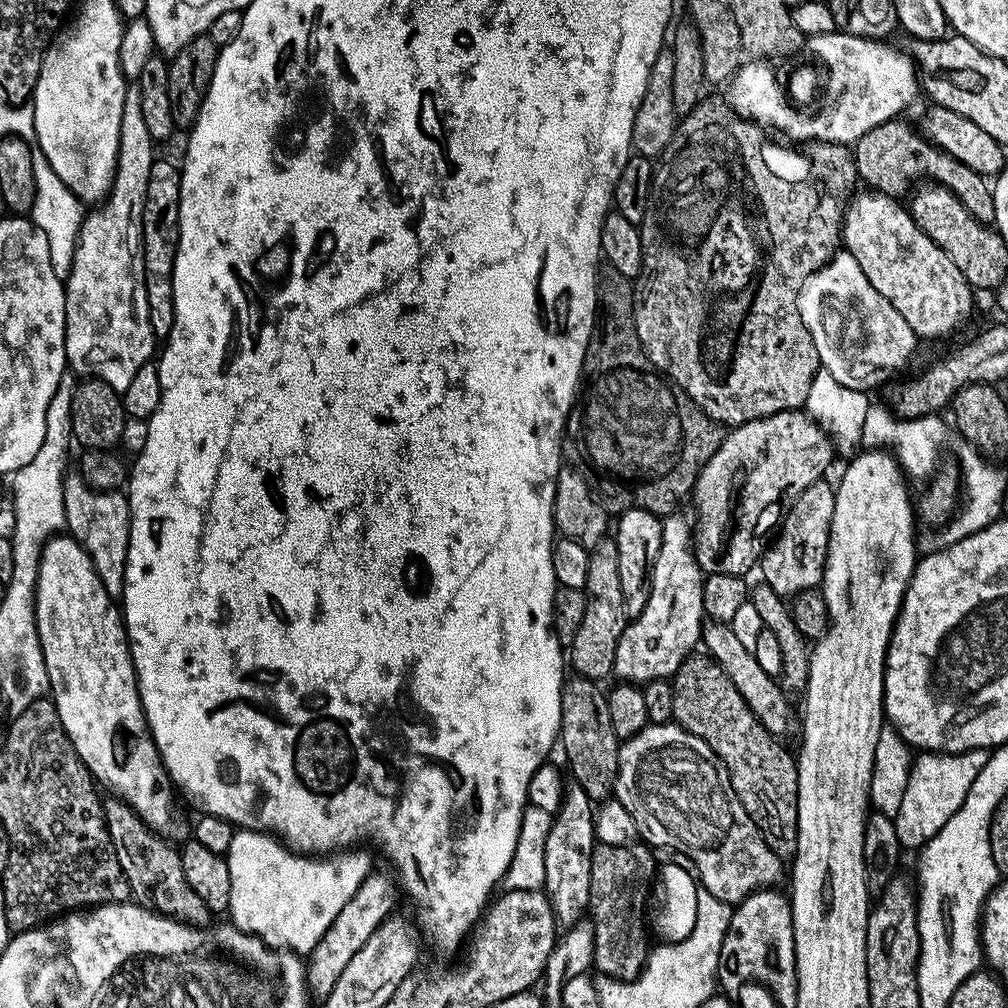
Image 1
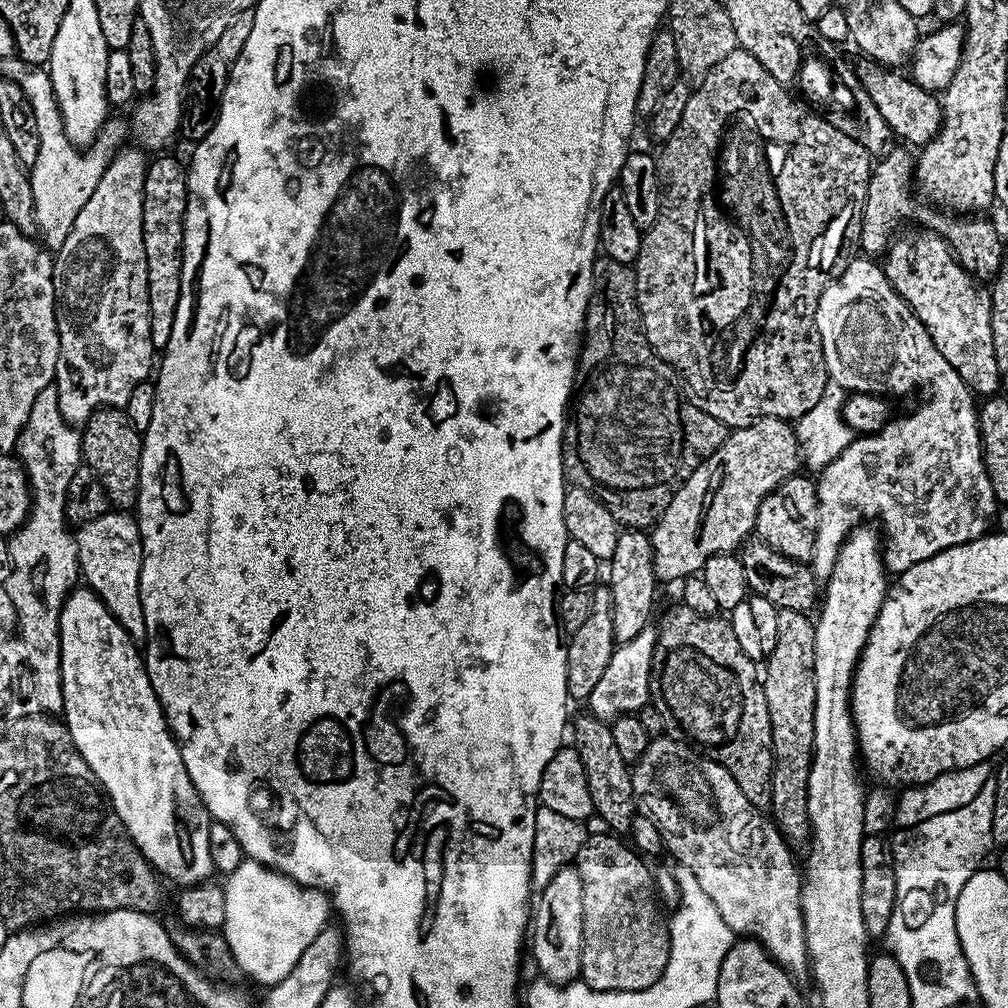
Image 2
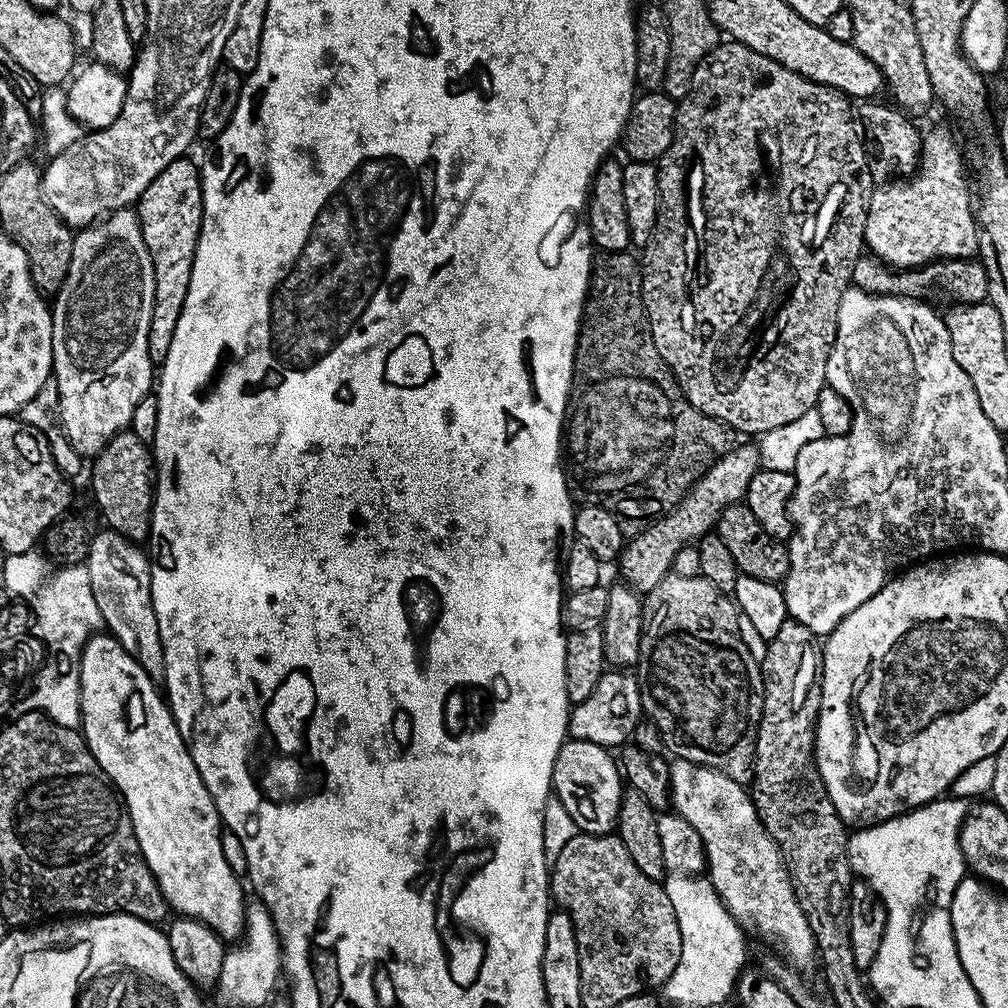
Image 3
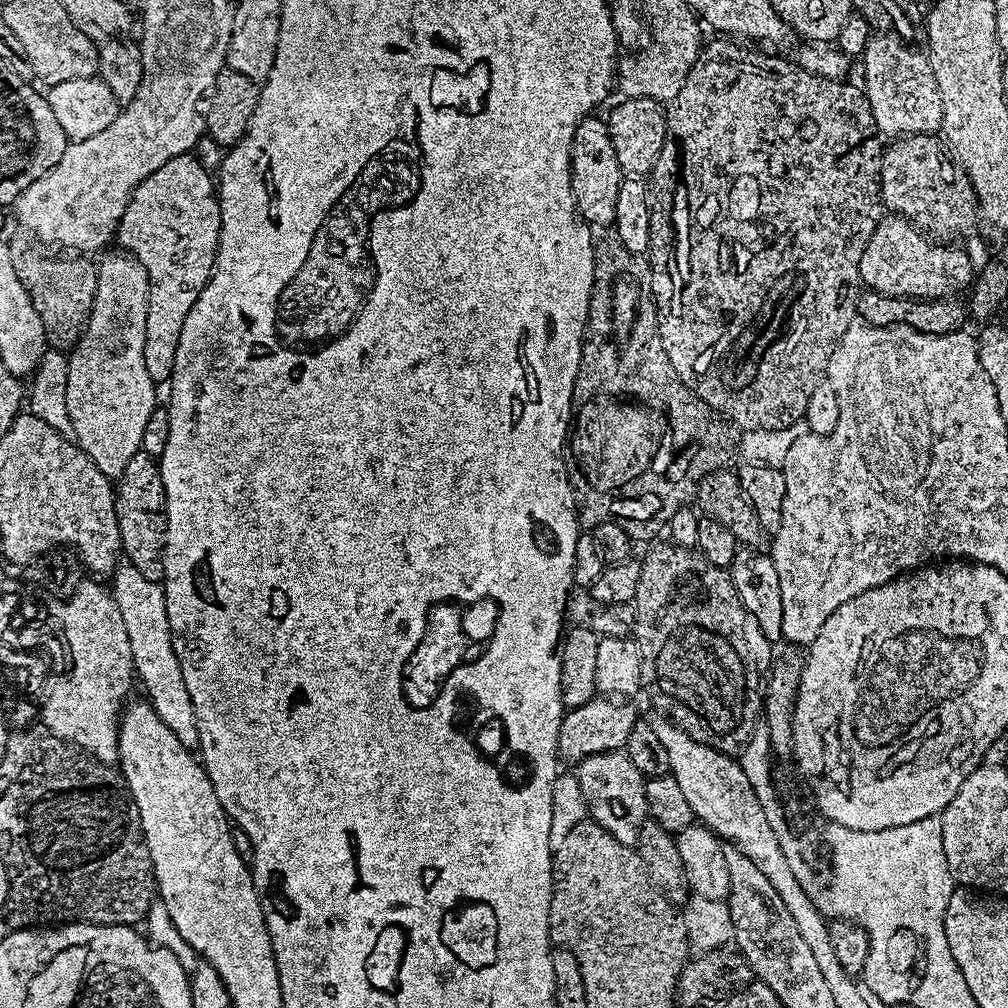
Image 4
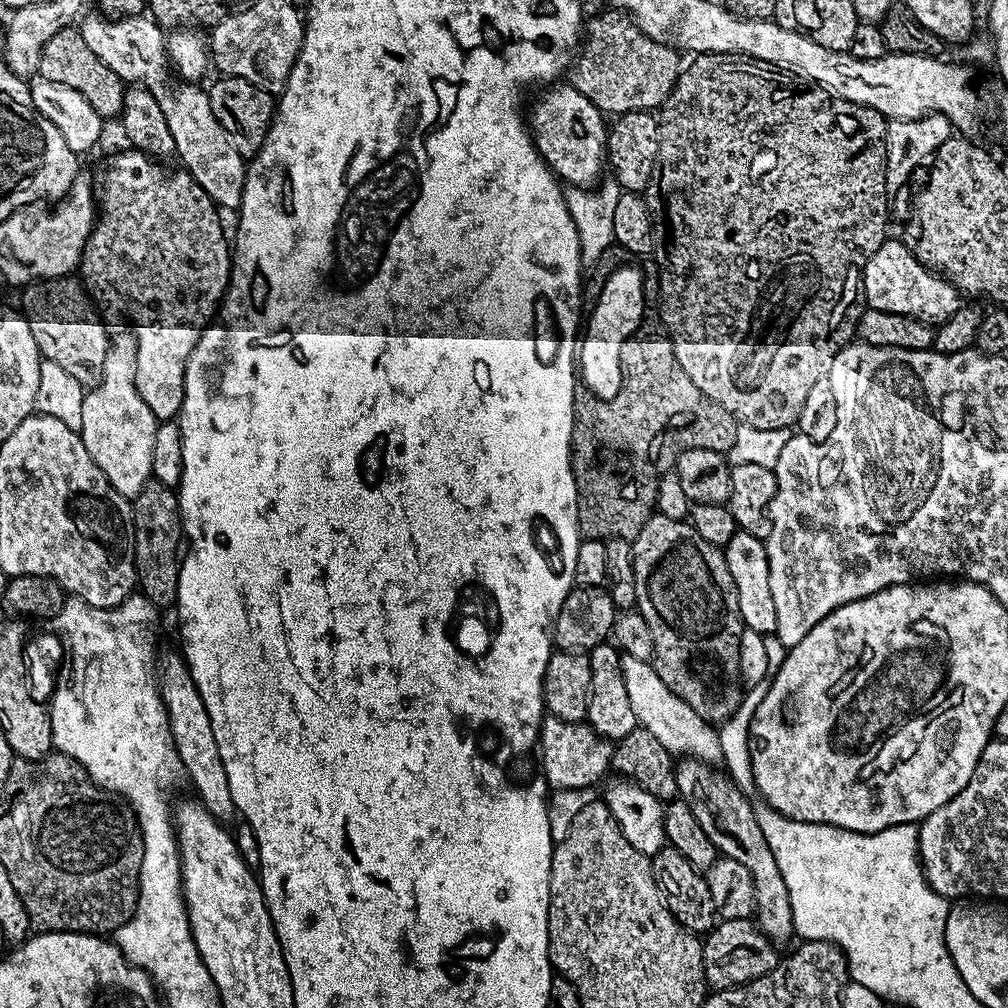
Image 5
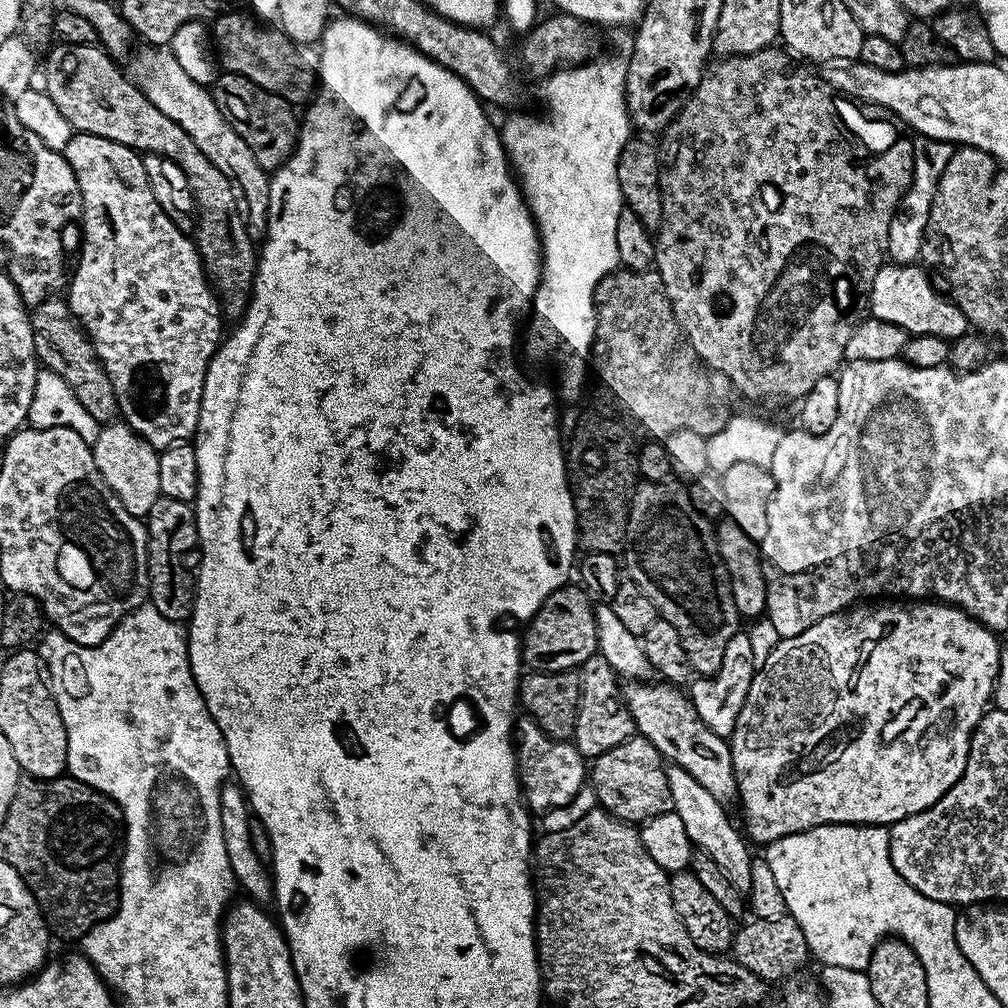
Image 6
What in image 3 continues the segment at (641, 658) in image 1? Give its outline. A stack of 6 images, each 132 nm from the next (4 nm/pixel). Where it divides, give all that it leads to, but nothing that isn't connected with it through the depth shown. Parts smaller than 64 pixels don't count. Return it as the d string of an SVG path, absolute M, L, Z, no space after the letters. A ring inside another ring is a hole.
M605 670L590 698L569 711L568 736L573 740L594 742L603 748L616 750L631 741L634 726L641 718L640 681L624 670Z

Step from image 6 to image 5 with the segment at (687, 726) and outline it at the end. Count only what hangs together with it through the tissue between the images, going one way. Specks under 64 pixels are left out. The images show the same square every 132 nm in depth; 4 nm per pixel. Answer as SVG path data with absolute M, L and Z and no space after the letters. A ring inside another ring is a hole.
M681 759L676 765L677 793L692 807L694 818L702 822L702 830L706 830L710 842L714 842L717 853L734 858L734 862L742 862L742 866L750 870L756 895L755 923L773 944L783 946L788 939L793 939L796 927L794 914L790 910L790 894L786 890L786 882L782 882L782 870L778 870L778 862L774 862L774 854L770 854L770 846L762 835L762 826L758 826L749 793L743 792L723 771L716 770L702 760Z

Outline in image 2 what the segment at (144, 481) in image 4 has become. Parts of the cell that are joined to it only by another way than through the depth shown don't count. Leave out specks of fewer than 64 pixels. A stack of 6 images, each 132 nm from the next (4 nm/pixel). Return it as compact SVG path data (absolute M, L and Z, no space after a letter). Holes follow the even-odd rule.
M99 408L81 431L82 460L93 468L108 495L109 505L116 510L132 510L140 495L140 449L142 432L136 428L124 408Z

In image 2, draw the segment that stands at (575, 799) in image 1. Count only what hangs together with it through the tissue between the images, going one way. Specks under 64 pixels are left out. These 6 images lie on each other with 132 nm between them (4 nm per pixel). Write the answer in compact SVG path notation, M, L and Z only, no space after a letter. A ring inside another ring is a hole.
M574 866L558 870L550 881L550 886L539 889L540 901L535 901L530 916L530 948L536 959L536 968L541 977L551 984L570 984L581 979L582 938L584 919L582 918L582 878Z

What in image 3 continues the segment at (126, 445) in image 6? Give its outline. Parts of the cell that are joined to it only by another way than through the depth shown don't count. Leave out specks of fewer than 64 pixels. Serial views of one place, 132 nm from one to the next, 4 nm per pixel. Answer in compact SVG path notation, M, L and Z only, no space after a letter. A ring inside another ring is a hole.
M131 207L119 208L73 235L70 270L50 304L52 376L58 386L60 424L70 446L74 446L82 458L95 458L110 438L125 431L131 425L138 402L153 391L154 365L148 339L155 301L156 275L152 255L144 241L140 217Z

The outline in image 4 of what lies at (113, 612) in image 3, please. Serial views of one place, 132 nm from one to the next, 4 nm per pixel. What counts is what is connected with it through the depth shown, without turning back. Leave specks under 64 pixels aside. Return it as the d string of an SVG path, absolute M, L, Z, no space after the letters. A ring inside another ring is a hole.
M127 562L121 563L111 573L110 591L116 600L118 614L126 622L126 638L130 638L130 654L135 679L144 687L147 703L166 722L169 730L174 730L178 742L192 750L199 745L200 735L196 729L194 704L190 702L190 692L186 690L186 680L182 678L182 666L178 666L178 654L174 654L174 642L170 622L166 614L166 594L161 581L143 577L139 570Z

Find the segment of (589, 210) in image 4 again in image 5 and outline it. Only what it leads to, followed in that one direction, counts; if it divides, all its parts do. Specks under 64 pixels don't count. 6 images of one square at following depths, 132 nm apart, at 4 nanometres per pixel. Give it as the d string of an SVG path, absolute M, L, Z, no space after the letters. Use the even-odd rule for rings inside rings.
M567 82L553 83L544 90L533 102L532 116L530 112L526 120L540 157L565 185L592 188L601 179L600 171L606 168L609 125L605 113Z

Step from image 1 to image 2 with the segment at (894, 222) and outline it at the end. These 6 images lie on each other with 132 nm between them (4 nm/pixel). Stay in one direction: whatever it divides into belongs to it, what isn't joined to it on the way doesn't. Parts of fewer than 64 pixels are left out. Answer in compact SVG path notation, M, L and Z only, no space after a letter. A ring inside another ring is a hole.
M934 230L893 239L882 267L892 288L926 326L942 358L954 366L973 393L982 398L997 395L1002 385L994 354L991 291L958 263L948 241Z

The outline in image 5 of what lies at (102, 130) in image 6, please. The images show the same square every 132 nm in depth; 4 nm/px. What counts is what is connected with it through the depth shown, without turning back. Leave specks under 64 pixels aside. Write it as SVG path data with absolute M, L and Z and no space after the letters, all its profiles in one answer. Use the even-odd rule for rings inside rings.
M75 27L64 28L46 42L46 46L42 50L39 75L50 82L70 86L70 90L78 90L78 94L82 94L82 98L86 98L86 102L103 118L121 115L124 106L125 81L120 80L118 74L114 74L114 70L110 70L110 66L106 66L106 62L102 62L102 58L98 58L98 54L94 54L94 50L90 50L90 46L86 46L86 38L82 38L82 34Z

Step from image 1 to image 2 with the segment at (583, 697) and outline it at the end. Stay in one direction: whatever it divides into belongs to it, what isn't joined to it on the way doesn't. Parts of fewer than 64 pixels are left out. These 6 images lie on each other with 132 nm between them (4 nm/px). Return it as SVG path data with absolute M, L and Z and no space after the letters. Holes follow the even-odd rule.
M583 714L575 717L576 741L574 747L576 753L580 755L580 761L586 774L586 782L590 786L592 795L593 813L605 824L605 829L616 834L628 834L632 831L632 823L635 822L638 809L634 790L632 789L632 774L629 761L622 758L618 751L618 746L614 743L614 734L611 727L597 716Z

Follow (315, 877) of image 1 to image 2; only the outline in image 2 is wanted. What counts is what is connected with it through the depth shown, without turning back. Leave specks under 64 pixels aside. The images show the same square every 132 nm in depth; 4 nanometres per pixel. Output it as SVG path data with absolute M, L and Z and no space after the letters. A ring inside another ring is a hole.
M247 858L238 870L227 873L223 881L226 898L226 918L222 934L230 946L234 962L238 962L241 973L263 986L282 982L298 958L302 958L306 946L318 938L318 934L329 923L330 900L317 888L302 888L288 876L267 868L257 860Z

